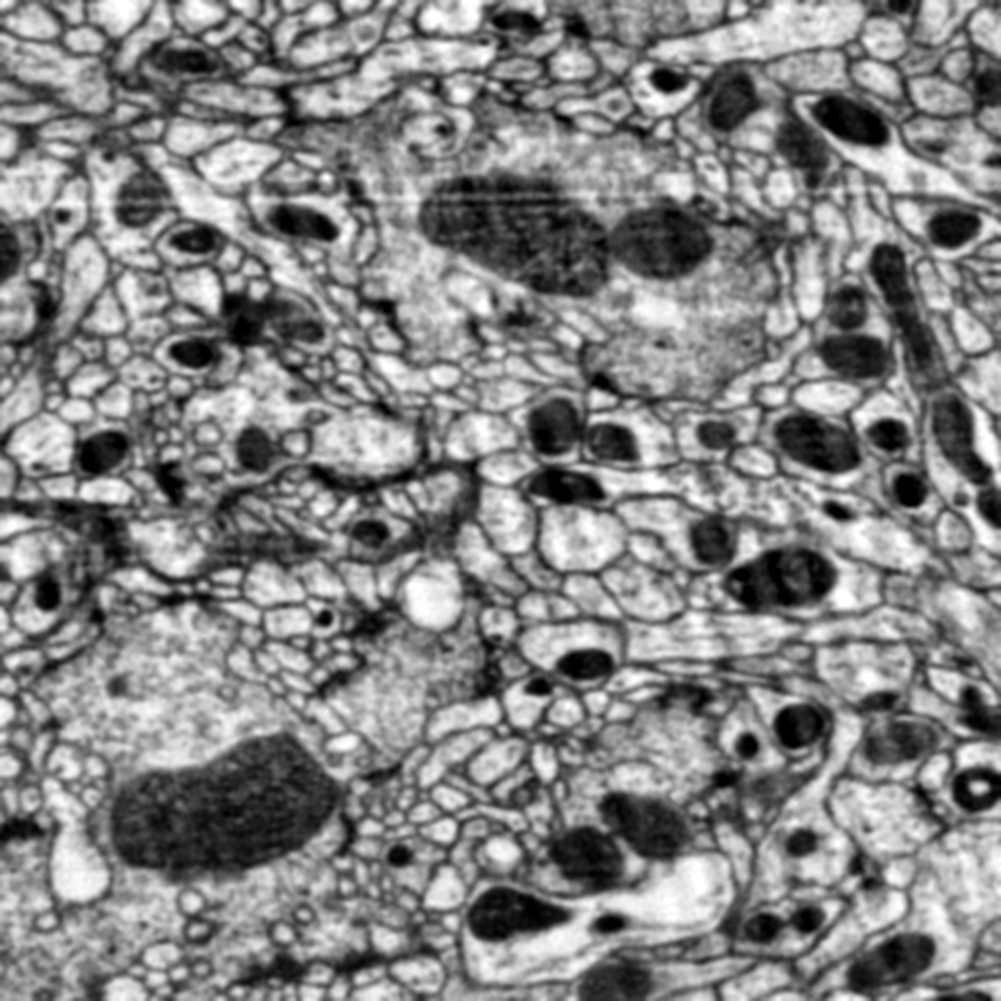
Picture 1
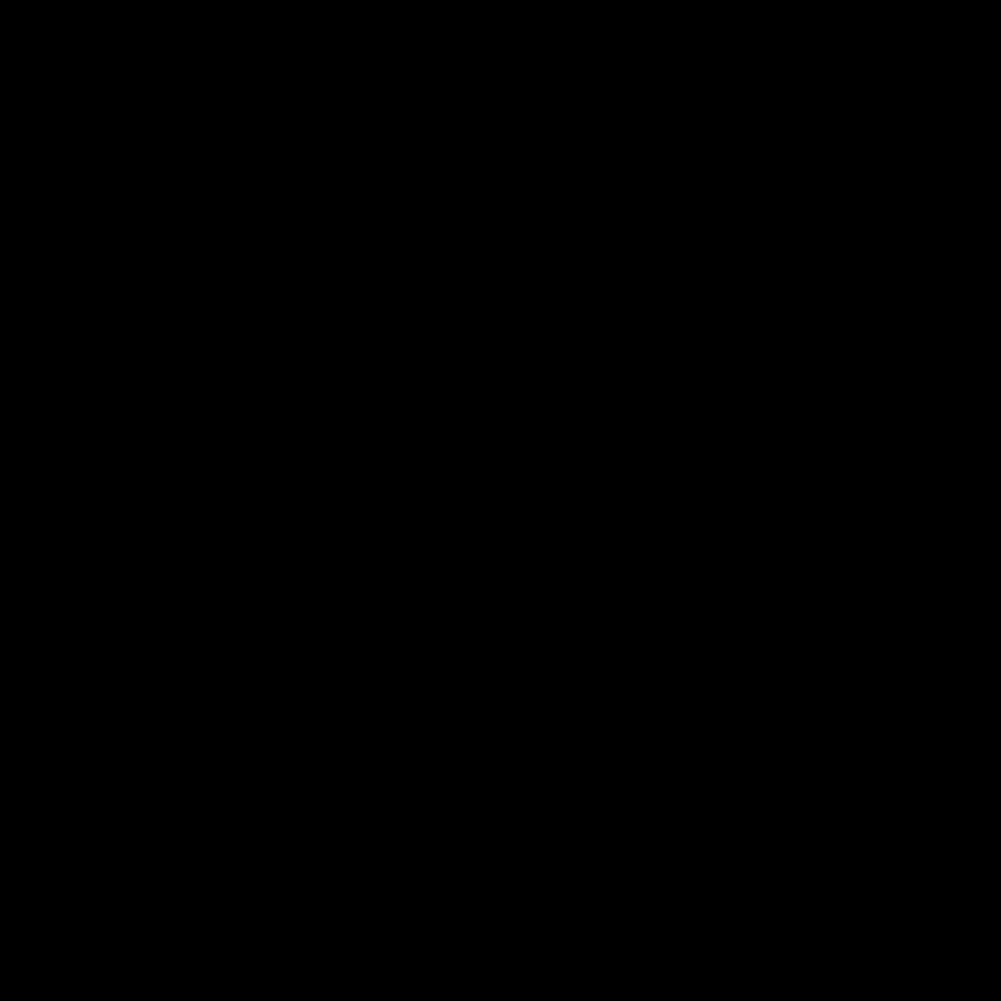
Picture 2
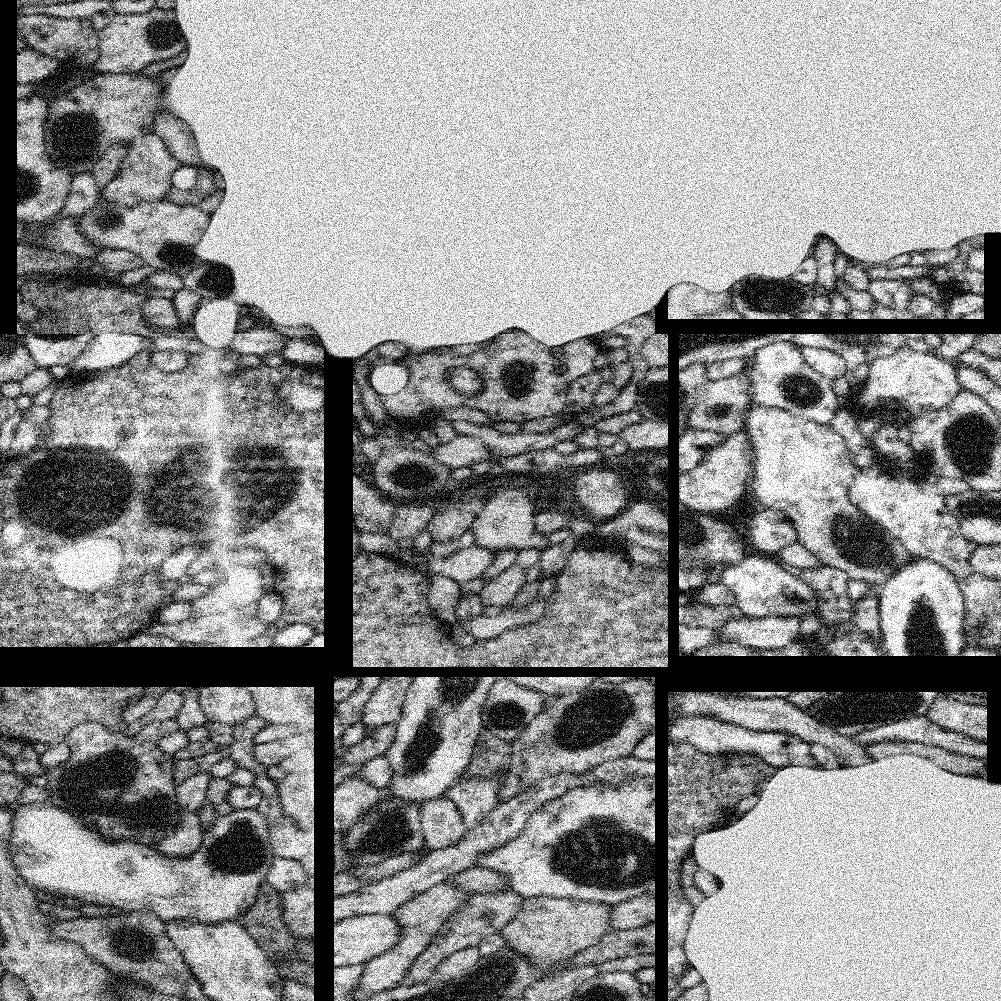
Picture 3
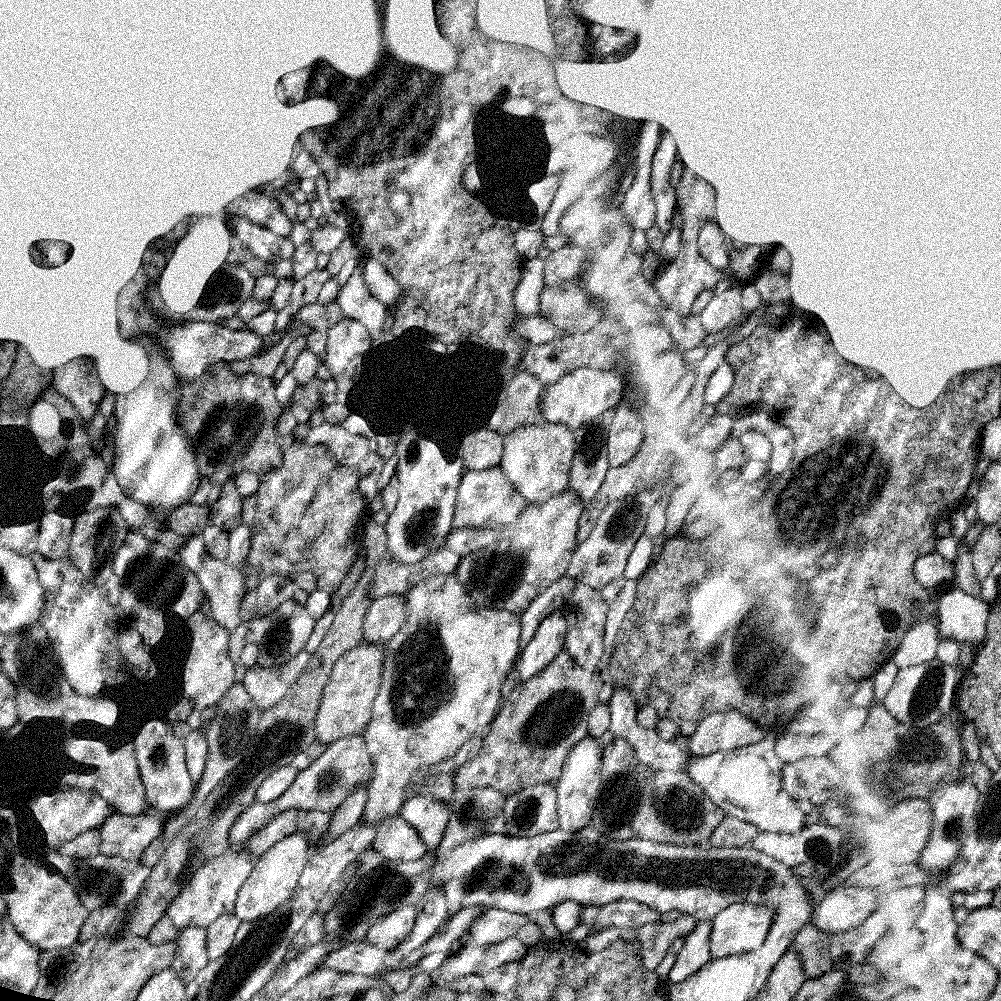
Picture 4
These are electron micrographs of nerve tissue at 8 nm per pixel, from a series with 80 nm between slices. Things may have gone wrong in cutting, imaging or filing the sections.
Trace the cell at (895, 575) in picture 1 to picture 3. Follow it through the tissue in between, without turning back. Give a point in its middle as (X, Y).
(475, 879)

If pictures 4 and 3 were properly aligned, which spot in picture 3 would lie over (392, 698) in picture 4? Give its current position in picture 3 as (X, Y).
(571, 877)

